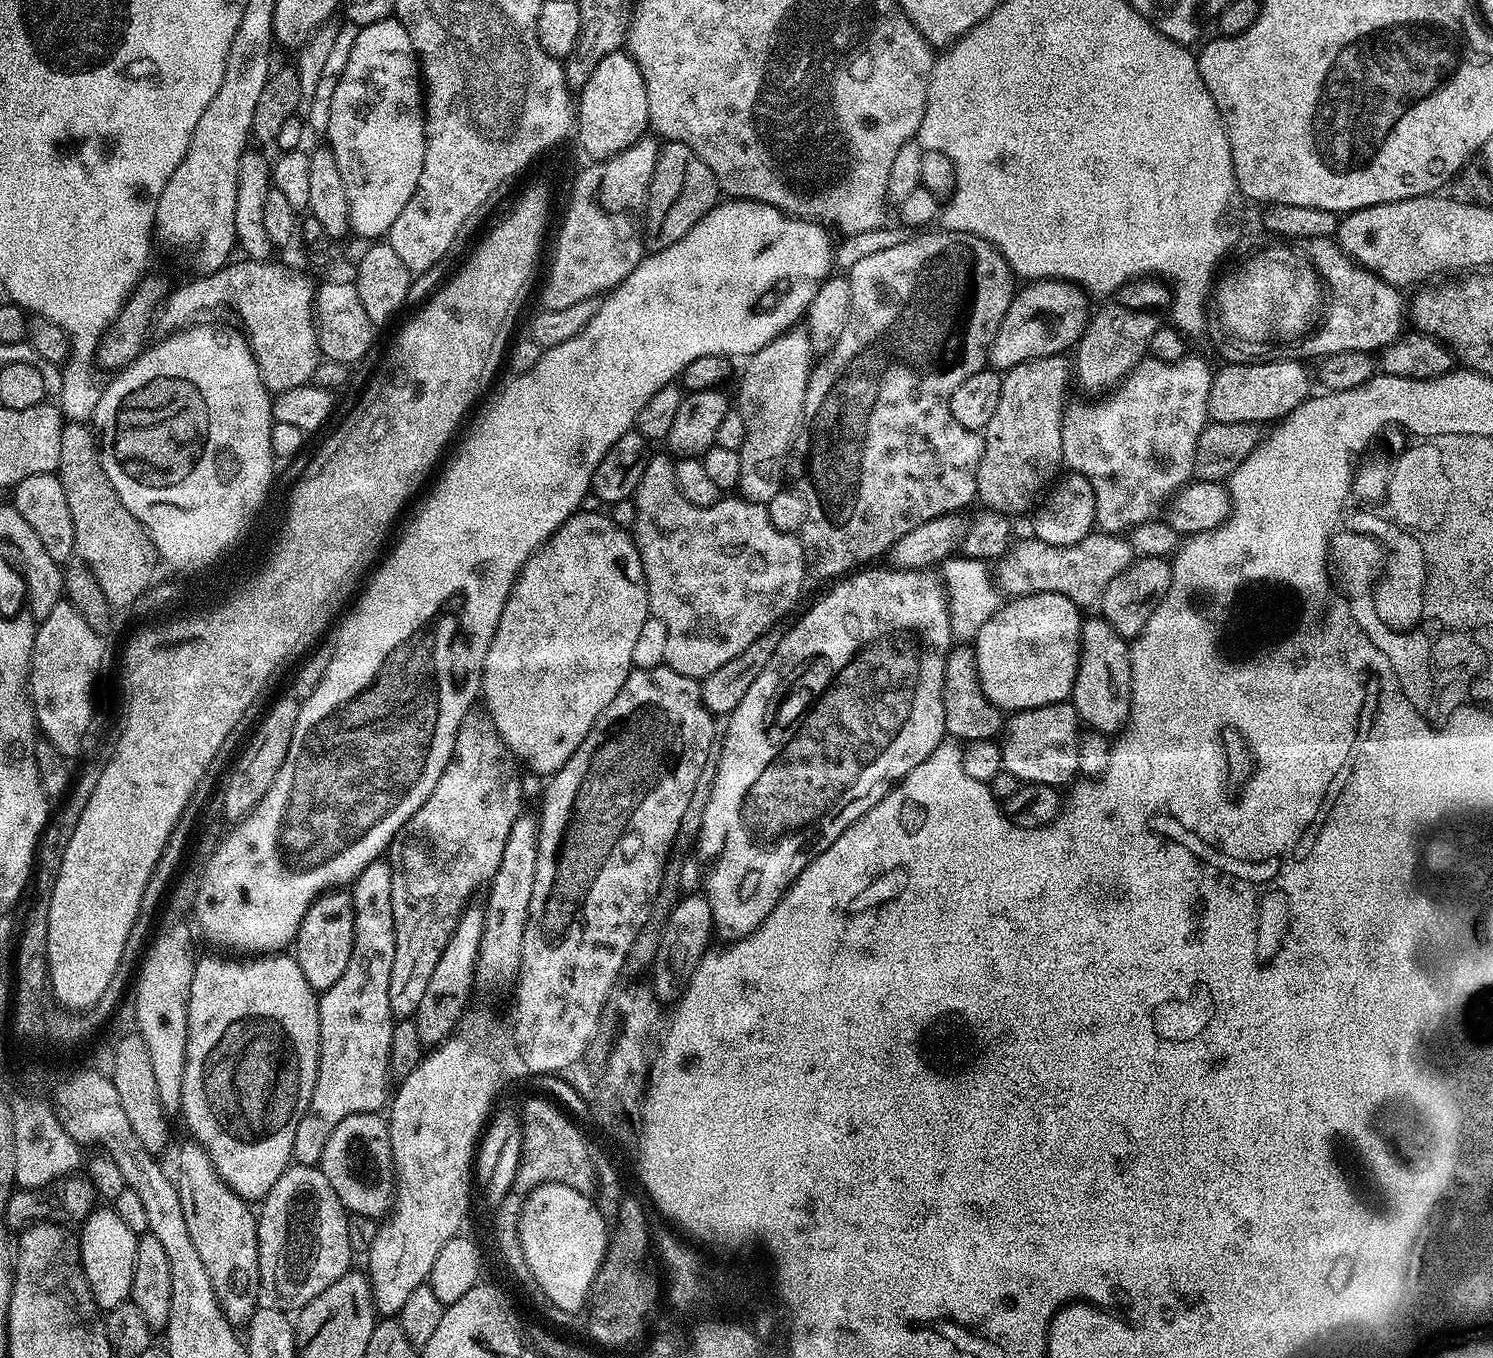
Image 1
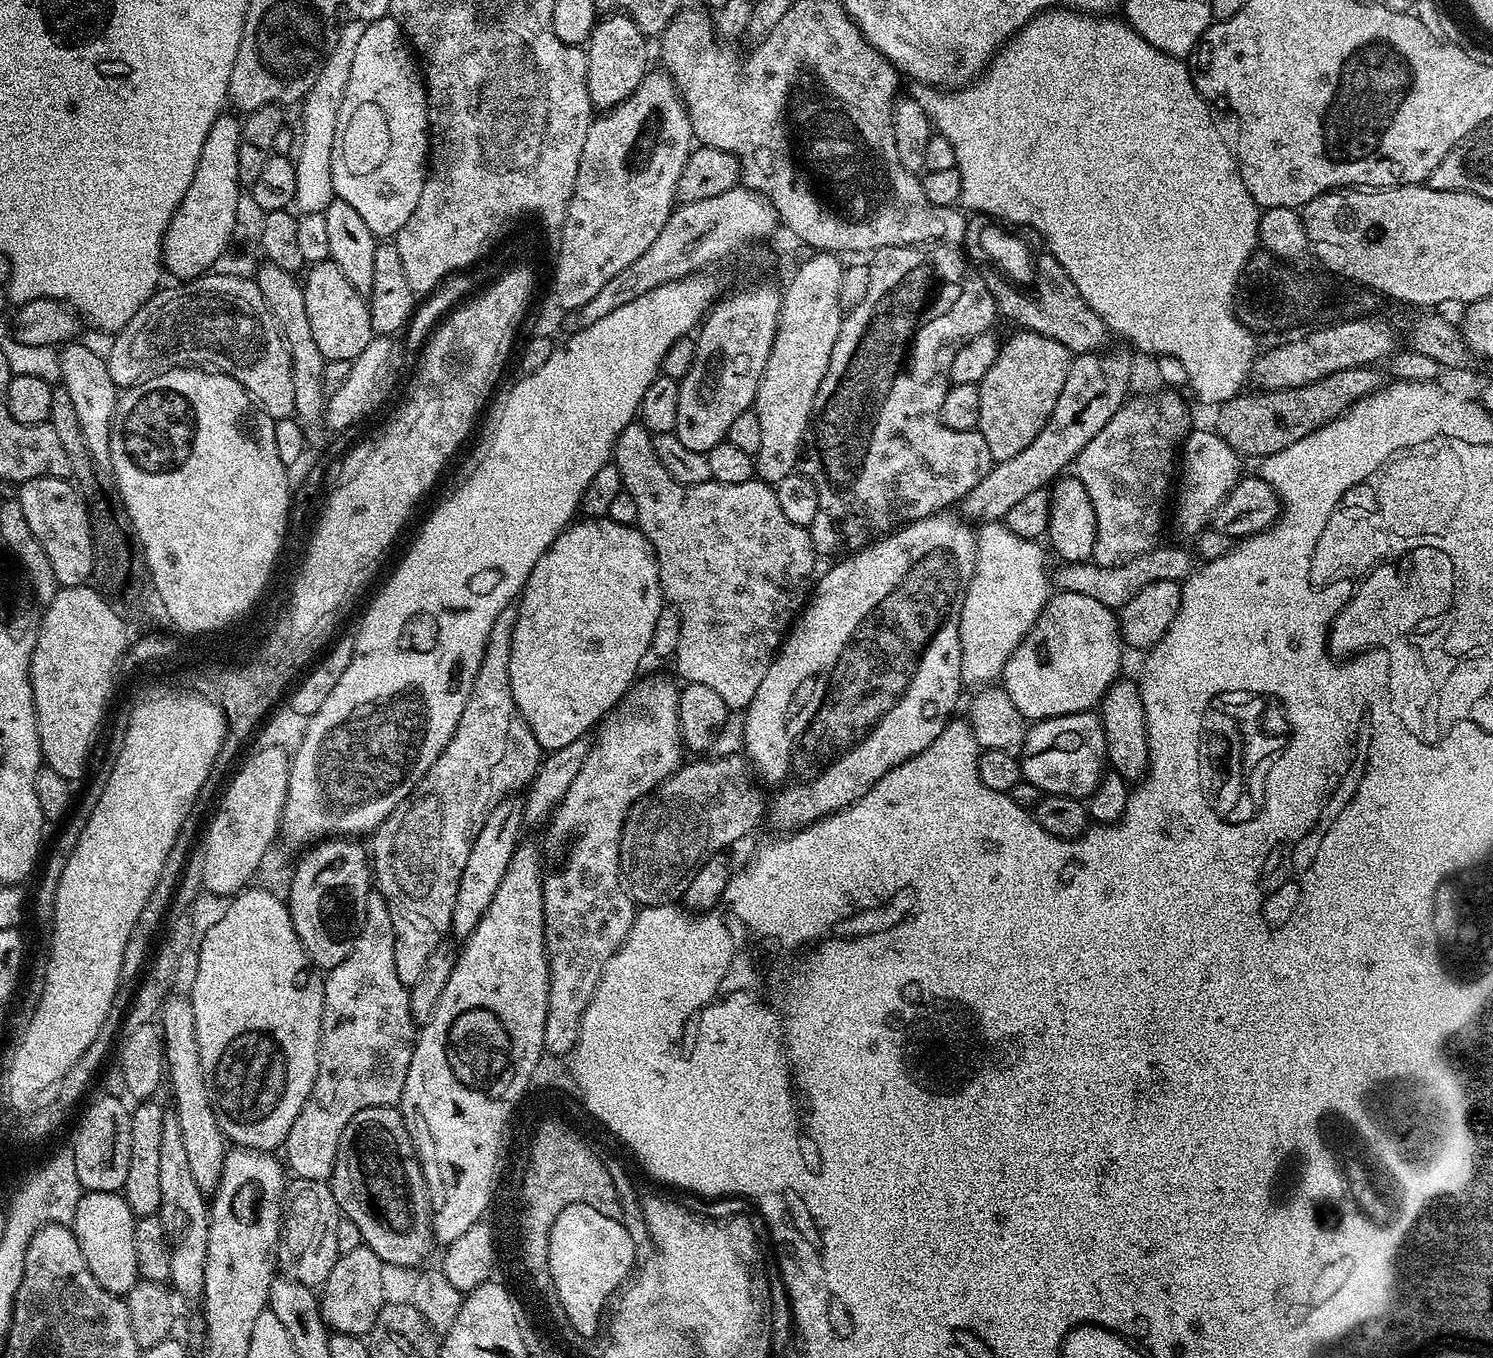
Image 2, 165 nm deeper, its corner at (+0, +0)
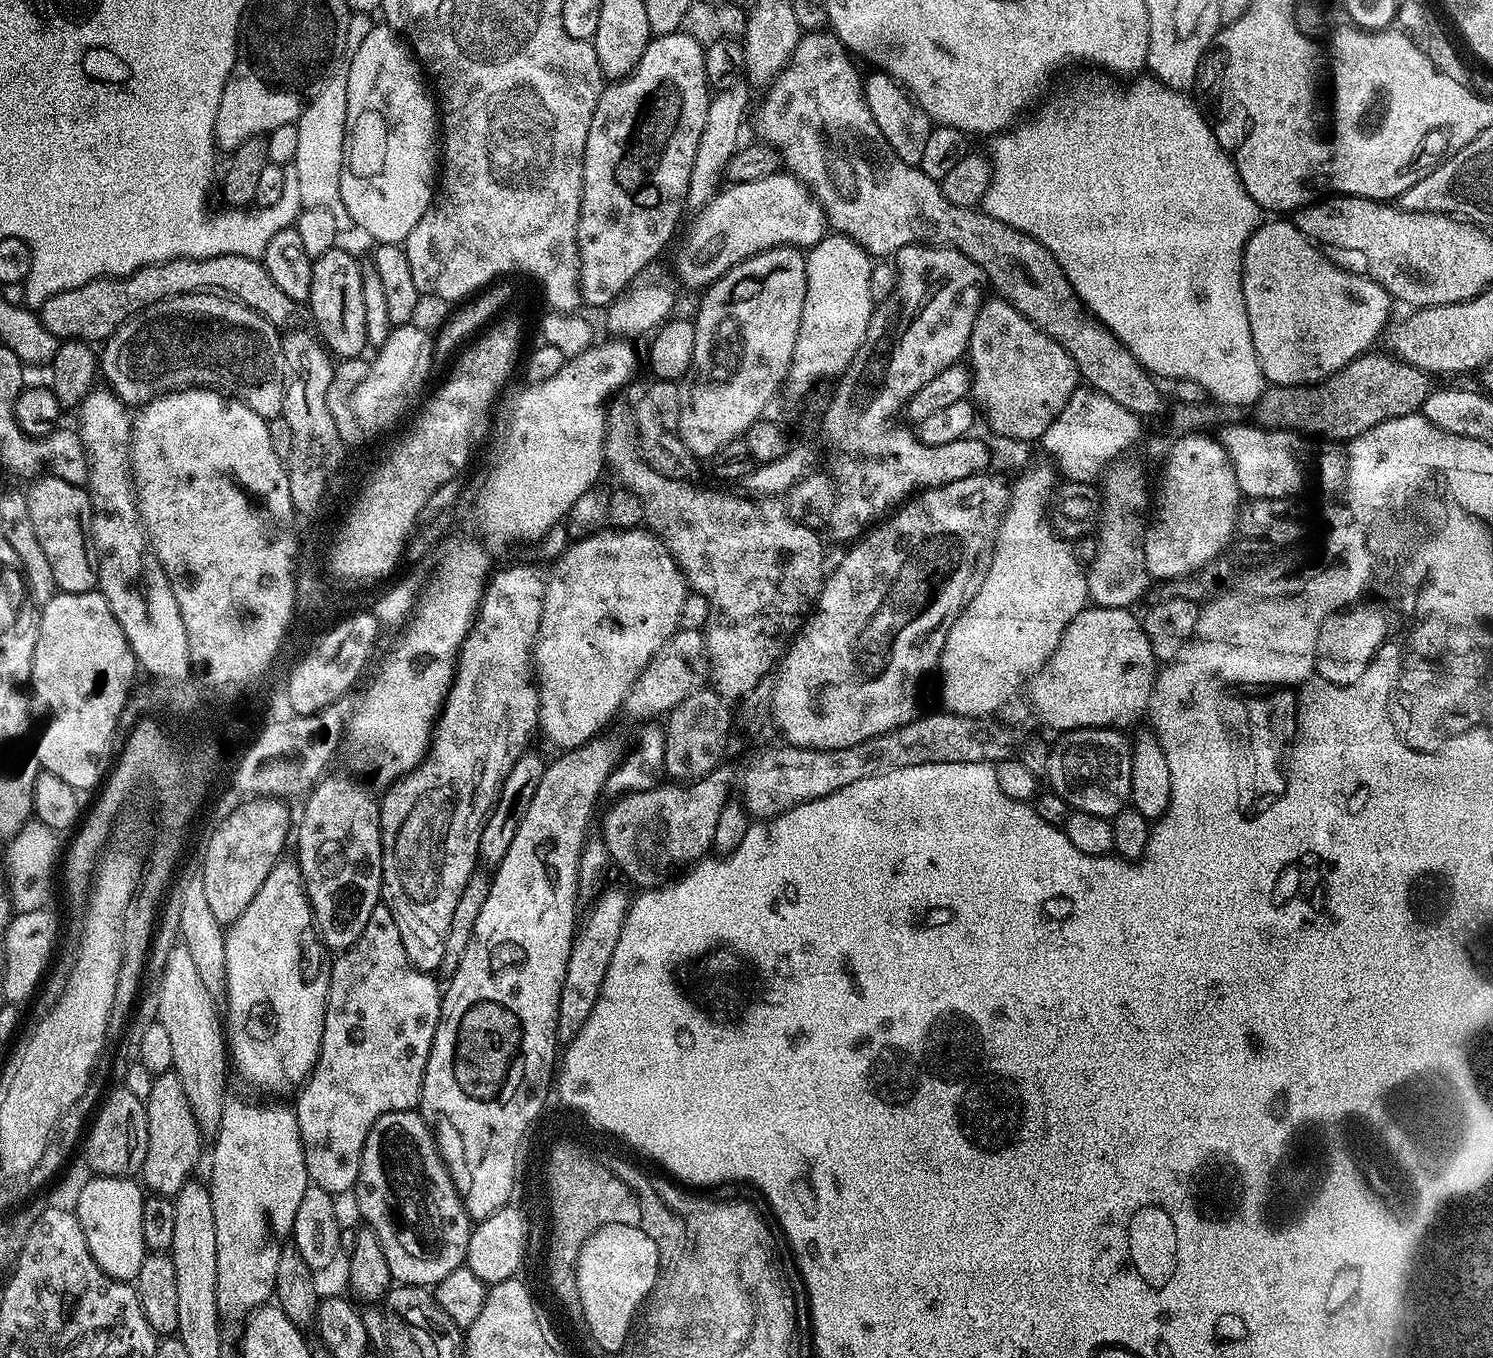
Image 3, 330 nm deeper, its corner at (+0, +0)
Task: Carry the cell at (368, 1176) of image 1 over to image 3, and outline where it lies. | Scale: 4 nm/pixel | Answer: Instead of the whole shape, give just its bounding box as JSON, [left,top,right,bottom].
[355,1111,474,1286]

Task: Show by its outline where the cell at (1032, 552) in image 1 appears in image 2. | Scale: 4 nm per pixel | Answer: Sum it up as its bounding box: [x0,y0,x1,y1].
[1054,547,1194,610]

